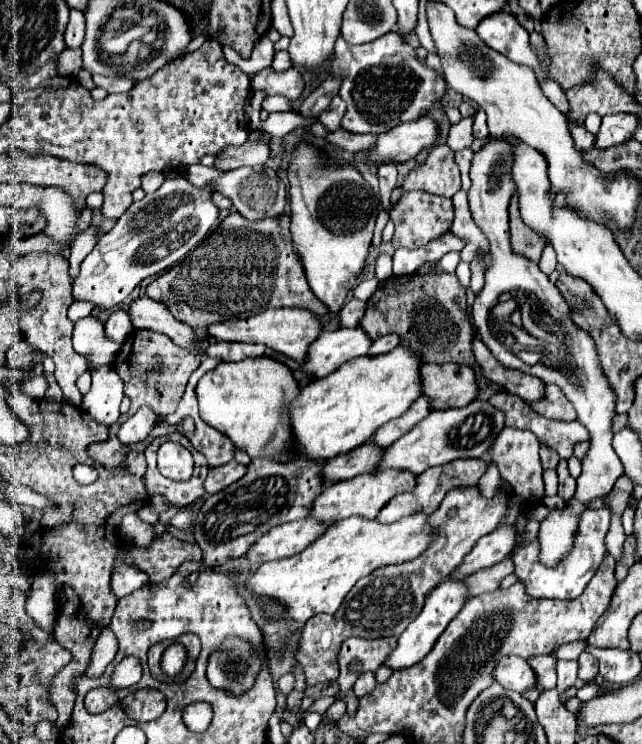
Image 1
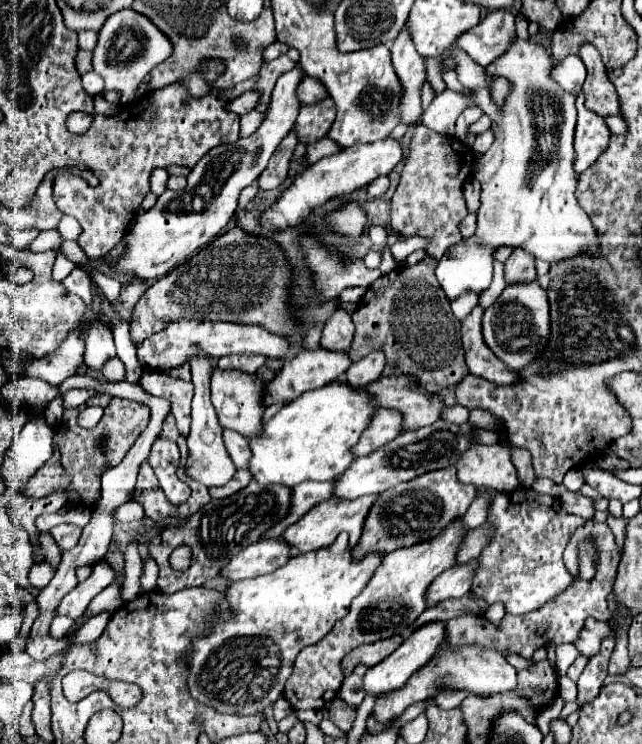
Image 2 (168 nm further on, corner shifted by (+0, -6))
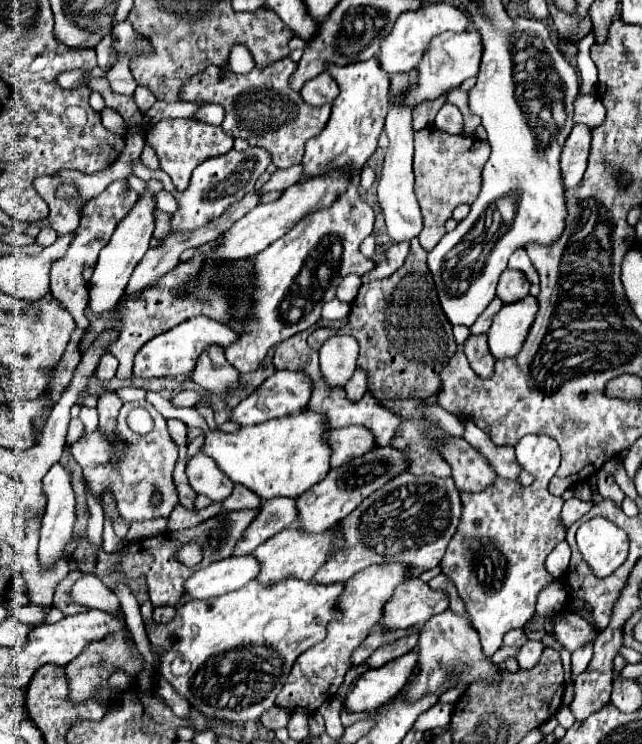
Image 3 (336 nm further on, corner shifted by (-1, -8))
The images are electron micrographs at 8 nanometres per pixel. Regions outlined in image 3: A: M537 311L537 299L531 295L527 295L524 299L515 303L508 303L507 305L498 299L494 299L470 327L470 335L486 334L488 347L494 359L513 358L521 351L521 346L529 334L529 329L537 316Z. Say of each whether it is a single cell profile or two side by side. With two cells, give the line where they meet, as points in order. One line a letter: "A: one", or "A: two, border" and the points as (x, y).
A: two, border (504, 304), (494, 315), (486, 334)

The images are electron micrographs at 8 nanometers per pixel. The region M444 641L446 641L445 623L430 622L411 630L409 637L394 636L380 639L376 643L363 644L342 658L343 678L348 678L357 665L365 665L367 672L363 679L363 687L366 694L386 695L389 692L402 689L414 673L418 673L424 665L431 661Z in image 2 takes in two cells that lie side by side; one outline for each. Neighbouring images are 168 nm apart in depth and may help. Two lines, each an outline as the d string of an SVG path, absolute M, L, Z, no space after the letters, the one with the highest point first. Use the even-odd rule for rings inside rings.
M430 622L411 630L409 637L404 638L400 647L390 654L389 657L367 668L363 679L363 687L366 694L377 694L383 696L389 692L402 689L414 673L418 673L424 665L431 661L438 652L438 648L446 641L446 625L442 622Z
M394 636L388 639L380 639L376 643L363 644L356 647L356 649L353 649L353 651L347 653L347 656L342 658L341 670L343 678L348 678L357 665L365 665L367 668L377 665L377 663L394 653L402 642L404 642L403 637Z

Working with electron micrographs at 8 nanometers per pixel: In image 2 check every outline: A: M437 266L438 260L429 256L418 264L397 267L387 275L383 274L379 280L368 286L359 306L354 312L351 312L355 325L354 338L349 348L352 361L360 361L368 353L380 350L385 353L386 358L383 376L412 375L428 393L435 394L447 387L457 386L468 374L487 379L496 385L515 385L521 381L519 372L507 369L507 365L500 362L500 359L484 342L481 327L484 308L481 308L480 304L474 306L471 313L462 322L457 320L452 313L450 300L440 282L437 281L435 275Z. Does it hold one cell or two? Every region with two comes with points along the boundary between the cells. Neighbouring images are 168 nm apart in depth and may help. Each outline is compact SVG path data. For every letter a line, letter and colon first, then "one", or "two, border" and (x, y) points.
A: two, border (461, 322), (461, 345), (469, 373)

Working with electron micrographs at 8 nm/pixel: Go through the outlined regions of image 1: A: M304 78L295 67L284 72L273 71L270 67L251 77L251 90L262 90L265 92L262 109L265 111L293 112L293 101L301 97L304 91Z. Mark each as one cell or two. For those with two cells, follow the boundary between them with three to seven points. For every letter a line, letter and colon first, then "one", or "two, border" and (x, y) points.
A: two, border (265, 96), (267, 94), (282, 94), (292, 101)

